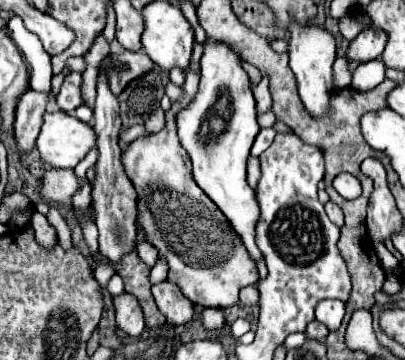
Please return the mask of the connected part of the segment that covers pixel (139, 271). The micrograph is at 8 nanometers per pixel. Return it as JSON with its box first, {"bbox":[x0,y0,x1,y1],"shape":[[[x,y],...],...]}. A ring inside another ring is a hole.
{"bbox":[113,252,165,328],"shape":[[[137,252],[125,256],[113,268],[123,278],[125,292],[133,294],[139,300],[139,304],[143,308],[143,314],[145,314],[145,326],[147,328],[159,328],[161,324],[165,324],[165,316],[157,310],[153,294],[151,294],[151,284],[147,280],[149,268],[139,260]]]}

